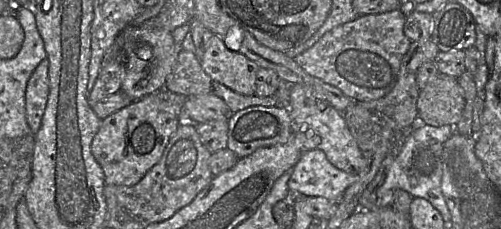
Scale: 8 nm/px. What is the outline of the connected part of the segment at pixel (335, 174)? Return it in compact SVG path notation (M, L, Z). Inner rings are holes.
M312 149L302 152L291 170L287 185L294 197L324 197L338 202L346 188L358 180L358 173L336 168L322 150Z

